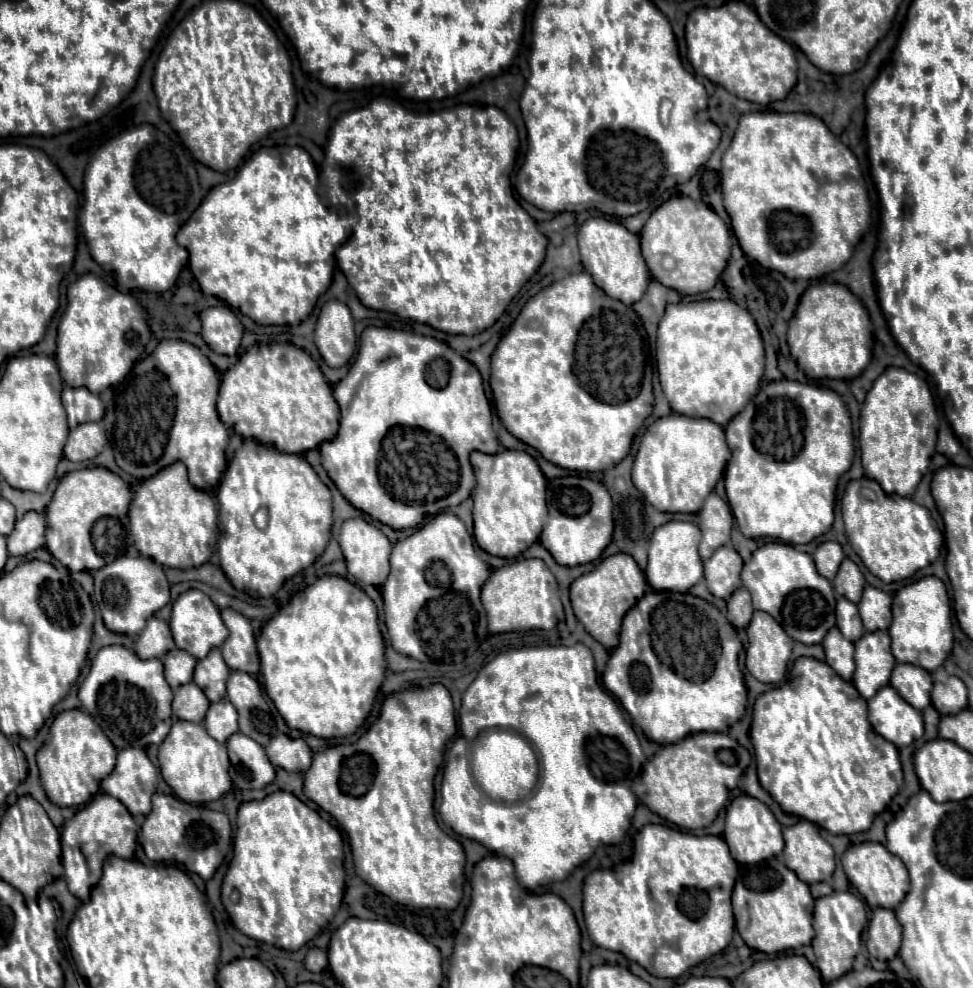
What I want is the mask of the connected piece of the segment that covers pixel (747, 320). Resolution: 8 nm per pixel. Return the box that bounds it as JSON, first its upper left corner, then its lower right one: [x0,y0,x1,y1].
[657,300,763,424]

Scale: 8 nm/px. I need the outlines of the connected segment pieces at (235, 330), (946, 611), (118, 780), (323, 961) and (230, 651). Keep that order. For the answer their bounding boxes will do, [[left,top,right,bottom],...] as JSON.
[[201,306,243,356],[889,576,953,670],[101,748,157,814],[305,948,329,972],[221,608,259,674]]

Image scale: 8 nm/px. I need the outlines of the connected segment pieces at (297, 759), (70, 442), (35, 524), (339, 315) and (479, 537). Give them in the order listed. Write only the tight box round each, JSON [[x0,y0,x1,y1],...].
[[265,734,311,772],[63,422,107,462],[7,512,45,556],[315,300,357,368],[471,450,547,558]]

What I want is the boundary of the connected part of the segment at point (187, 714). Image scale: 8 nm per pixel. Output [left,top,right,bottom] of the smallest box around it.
[173,682,209,722]

